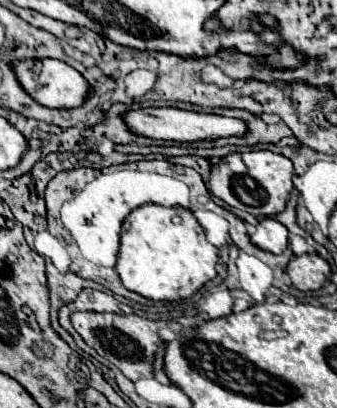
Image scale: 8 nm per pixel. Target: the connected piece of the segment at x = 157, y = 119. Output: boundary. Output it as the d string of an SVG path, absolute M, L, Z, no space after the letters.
M176 107L138 109L138 111L128 109L126 113L122 113L122 119L132 133L160 139L160 141L202 141L202 139L218 139L218 137L228 137L228 135L240 137L246 133L246 125L238 119L220 117L212 113L192 113L192 111L176 109Z

